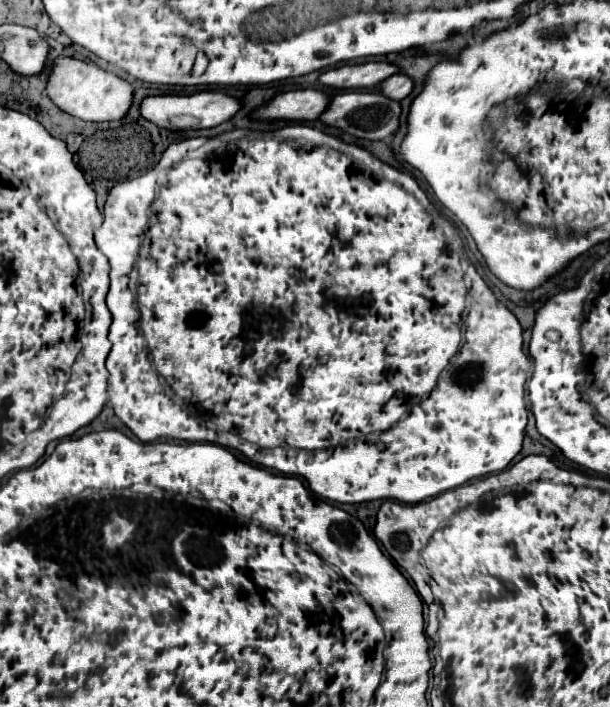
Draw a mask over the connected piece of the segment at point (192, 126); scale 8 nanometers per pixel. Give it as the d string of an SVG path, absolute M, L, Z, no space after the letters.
M202 90L188 96L146 96L140 104L140 116L148 122L154 122L160 128L168 130L200 130L200 128L214 128L226 120L230 120L240 110L240 102L228 94Z

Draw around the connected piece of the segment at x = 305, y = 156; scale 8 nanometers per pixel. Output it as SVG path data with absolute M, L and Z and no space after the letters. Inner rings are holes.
M304 124L286 125L281 129L264 133L254 130L234 130L234 132L220 134L216 138L197 137L192 140L184 140L184 142L172 144L170 148L167 148L159 164L162 164L162 168L166 168L167 172L164 171L165 169L160 169L157 164L143 175L126 179L126 182L120 182L110 190L108 200L104 204L104 222L94 234L98 250L110 260L110 266L112 266L108 308L114 316L114 322L112 322L110 334L108 334L108 338L112 342L112 350L106 360L106 368L110 372L110 380L108 380L110 404L112 404L116 416L142 442L152 442L152 440L170 436L170 438L188 440L188 442L204 442L206 440L206 442L220 444L220 446L228 448L228 438L224 438L222 432L238 434L242 440L248 440L248 442L240 442L240 452L250 462L254 462L262 468L268 468L268 470L278 470L282 474L304 476L308 480L312 492L316 492L318 496L322 496L326 500L342 502L342 504L344 502L358 504L358 502L370 502L370 500L396 500L396 502L404 502L404 504L418 504L418 502L438 496L446 490L458 488L458 486L470 482L472 478L480 478L480 476L486 476L492 472L502 472L514 460L514 456L520 452L522 440L524 440L524 428L526 428L524 392L526 381L532 372L532 361L528 355L524 354L524 348L522 348L522 326L516 320L516 316L504 304L500 304L496 300L496 296L492 294L492 290L488 288L484 279L480 278L474 264L466 255L463 240L456 229L450 226L448 220L442 220L438 216L438 210L410 174L398 172L396 168L380 162L378 158L374 158L368 150L364 150L360 146L346 144L336 136L328 136L320 130L304 126ZM196 148L200 148L198 156L186 158L186 154ZM138 256L140 256L140 260L138 260L136 300L134 300L134 294L130 290L130 272L132 272L132 266ZM454 354L456 354L456 368L466 370L466 372L456 372L456 374L460 374L456 378L452 376L452 372L448 368L444 370L444 366L448 366L448 362ZM470 364L480 368L478 382L476 382L476 378L470 380ZM158 374L164 376L164 380L168 382L168 386L172 388L176 398L180 398L182 406L172 402L164 394ZM374 430L376 432L386 430L386 432L382 436L378 436L376 440L367 442L364 436Z

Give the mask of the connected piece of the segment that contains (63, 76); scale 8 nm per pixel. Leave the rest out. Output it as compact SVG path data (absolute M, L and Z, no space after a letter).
M58 56L52 64L46 92L60 110L64 110L80 120L104 122L104 120L120 120L126 116L130 102L132 102L134 86L130 86L126 80L118 78L116 74L98 68L92 62L76 60L70 56Z

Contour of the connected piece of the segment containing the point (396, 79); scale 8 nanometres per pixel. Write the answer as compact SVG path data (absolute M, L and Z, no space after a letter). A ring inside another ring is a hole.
M392 74L390 78L382 80L382 82L378 84L378 88L380 88L380 94L384 92L386 98L402 100L402 98L406 98L406 96L412 92L414 84L412 84L412 80L410 80L408 76L404 76L404 74Z

